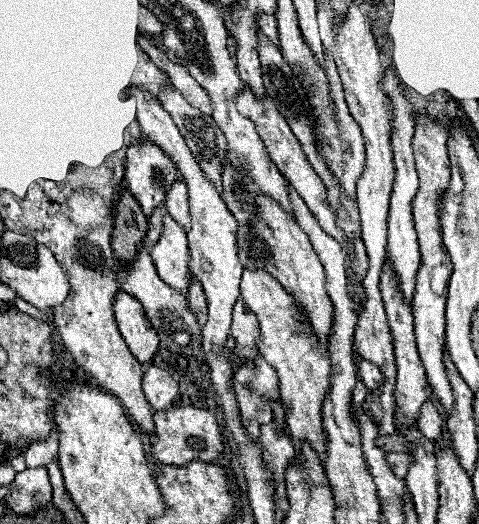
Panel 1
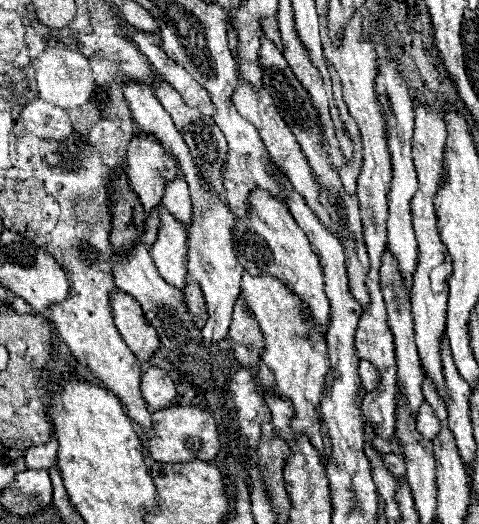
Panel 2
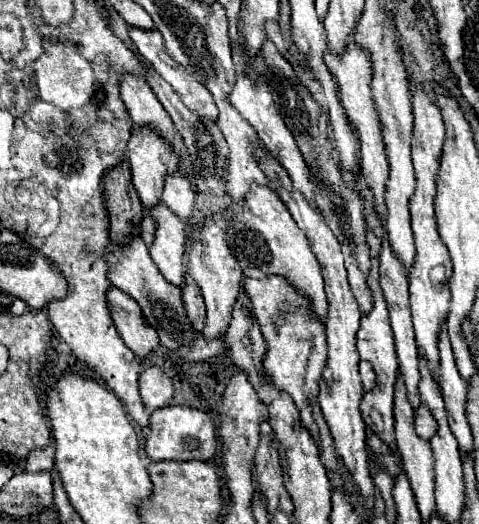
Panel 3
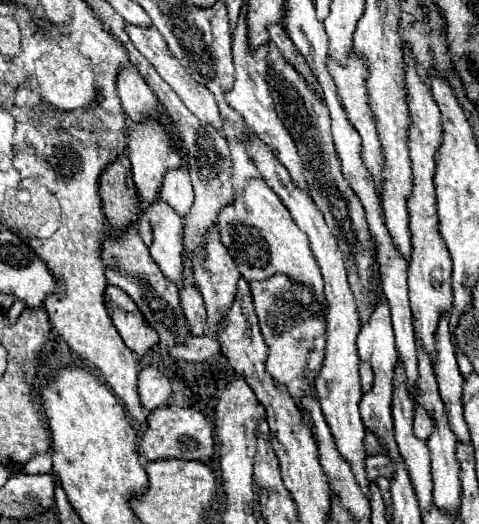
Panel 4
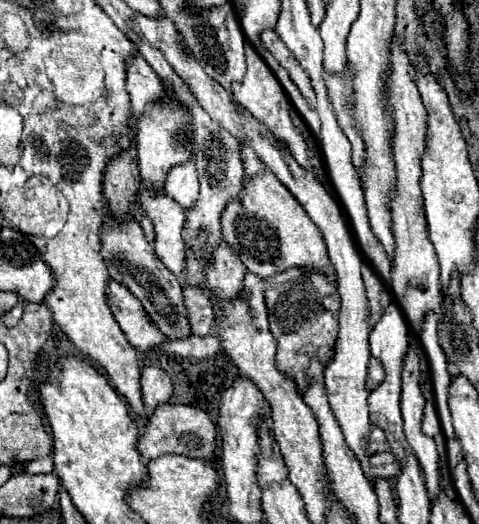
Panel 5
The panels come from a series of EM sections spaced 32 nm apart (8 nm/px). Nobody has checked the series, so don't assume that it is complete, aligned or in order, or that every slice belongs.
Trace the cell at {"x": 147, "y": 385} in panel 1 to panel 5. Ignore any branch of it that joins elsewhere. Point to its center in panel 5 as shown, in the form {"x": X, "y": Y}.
{"x": 157, "y": 387}

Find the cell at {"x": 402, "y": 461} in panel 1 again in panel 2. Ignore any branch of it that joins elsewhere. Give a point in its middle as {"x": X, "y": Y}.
{"x": 397, "y": 463}

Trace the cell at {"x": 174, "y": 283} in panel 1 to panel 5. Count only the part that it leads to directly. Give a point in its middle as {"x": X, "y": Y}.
{"x": 170, "y": 220}

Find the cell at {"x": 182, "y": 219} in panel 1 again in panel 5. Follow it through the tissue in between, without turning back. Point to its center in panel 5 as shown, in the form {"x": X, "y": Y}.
{"x": 182, "y": 184}

